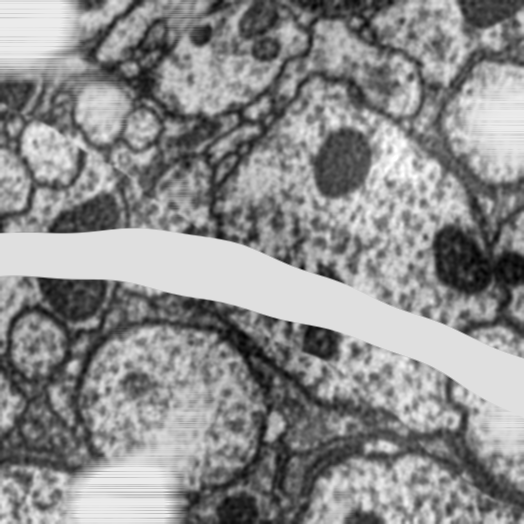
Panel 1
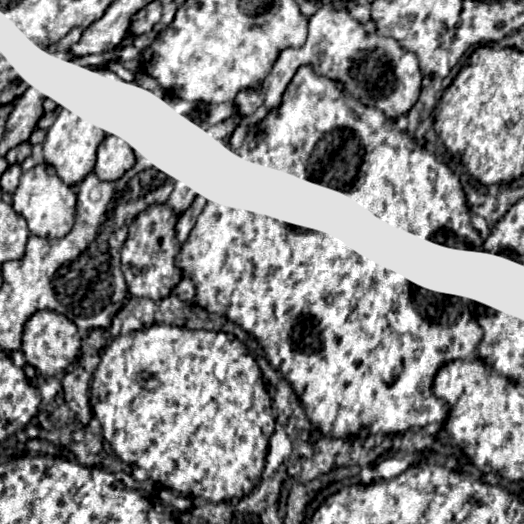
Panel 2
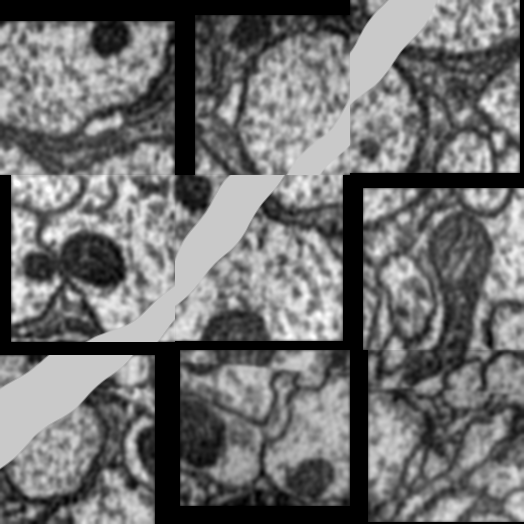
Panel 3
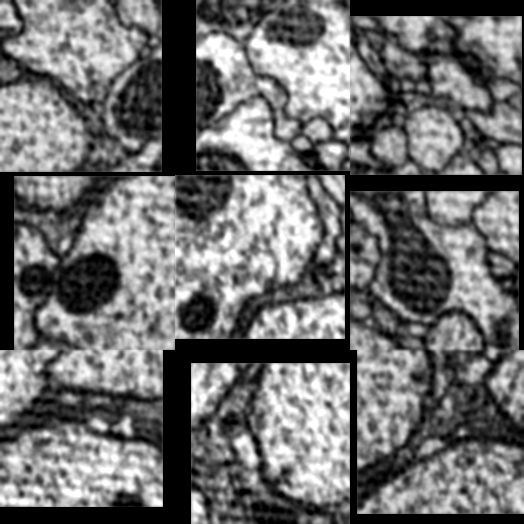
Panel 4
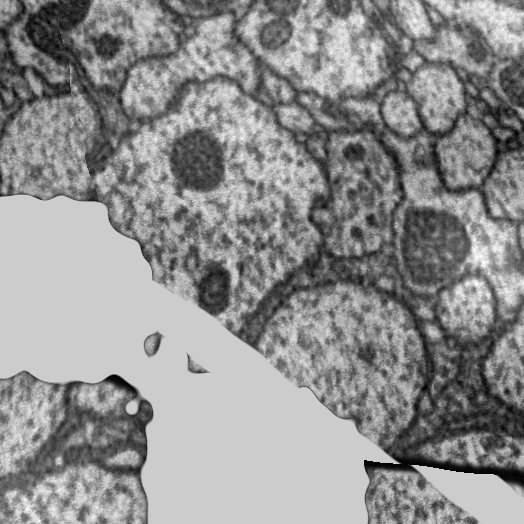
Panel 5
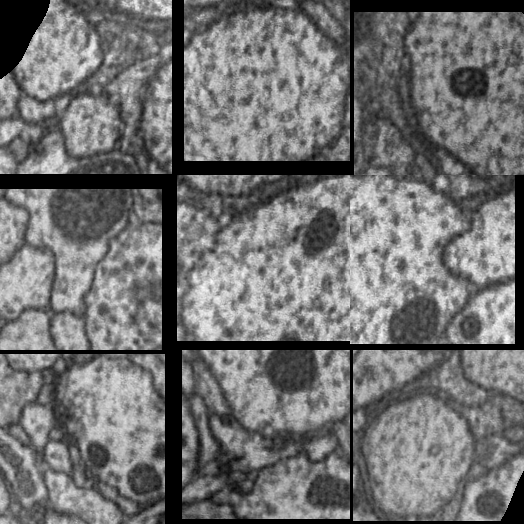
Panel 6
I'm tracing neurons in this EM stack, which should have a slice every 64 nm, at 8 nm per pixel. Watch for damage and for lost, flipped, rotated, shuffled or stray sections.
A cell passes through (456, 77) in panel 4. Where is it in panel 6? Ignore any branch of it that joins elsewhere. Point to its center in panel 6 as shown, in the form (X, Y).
(37, 419)

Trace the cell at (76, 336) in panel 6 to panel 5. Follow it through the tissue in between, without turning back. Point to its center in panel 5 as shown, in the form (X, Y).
(400, 114)

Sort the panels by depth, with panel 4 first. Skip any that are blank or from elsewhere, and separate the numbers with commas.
4, 3, 2, 1, 5, 6

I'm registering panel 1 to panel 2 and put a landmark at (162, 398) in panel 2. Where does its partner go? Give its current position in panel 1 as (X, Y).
(151, 399)

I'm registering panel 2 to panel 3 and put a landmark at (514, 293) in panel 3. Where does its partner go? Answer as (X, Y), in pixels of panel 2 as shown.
(41, 245)

